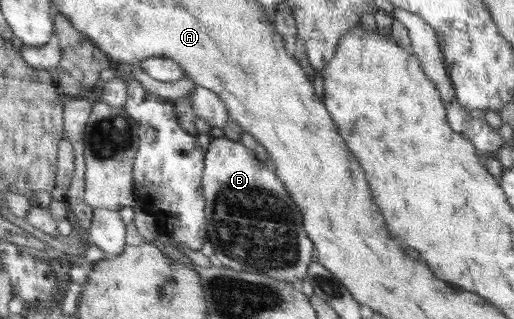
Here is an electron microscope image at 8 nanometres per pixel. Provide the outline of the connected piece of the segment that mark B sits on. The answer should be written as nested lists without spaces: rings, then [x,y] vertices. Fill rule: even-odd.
[[[227,136],[212,138],[205,153],[205,171],[203,171],[203,197],[205,197],[205,217],[207,237],[213,246],[213,259],[217,264],[235,271],[245,271],[249,275],[257,272],[271,279],[290,281],[305,279],[308,275],[313,253],[313,243],[303,231],[304,219],[298,205],[291,199],[290,192],[281,178],[275,175],[271,165],[263,165],[254,151],[247,149],[241,141]]]

